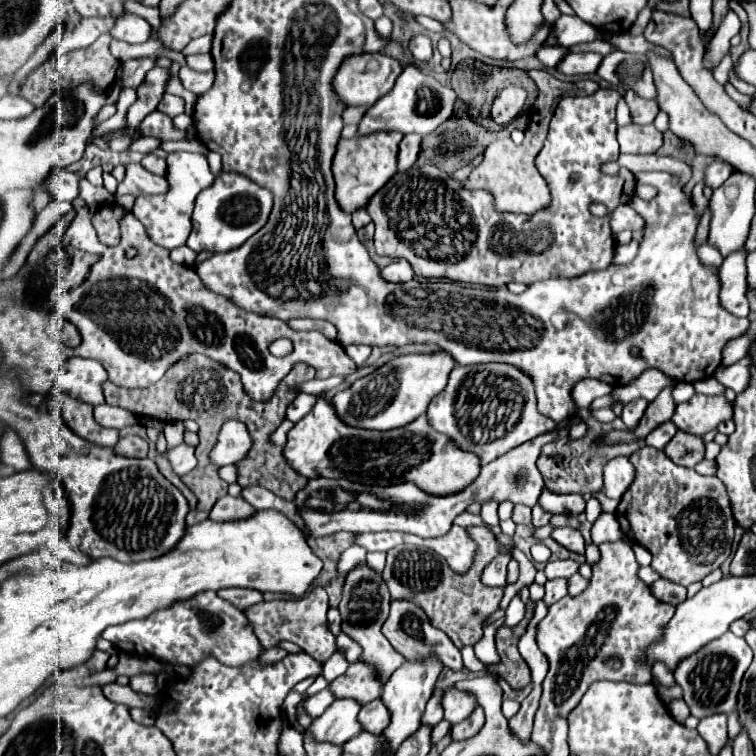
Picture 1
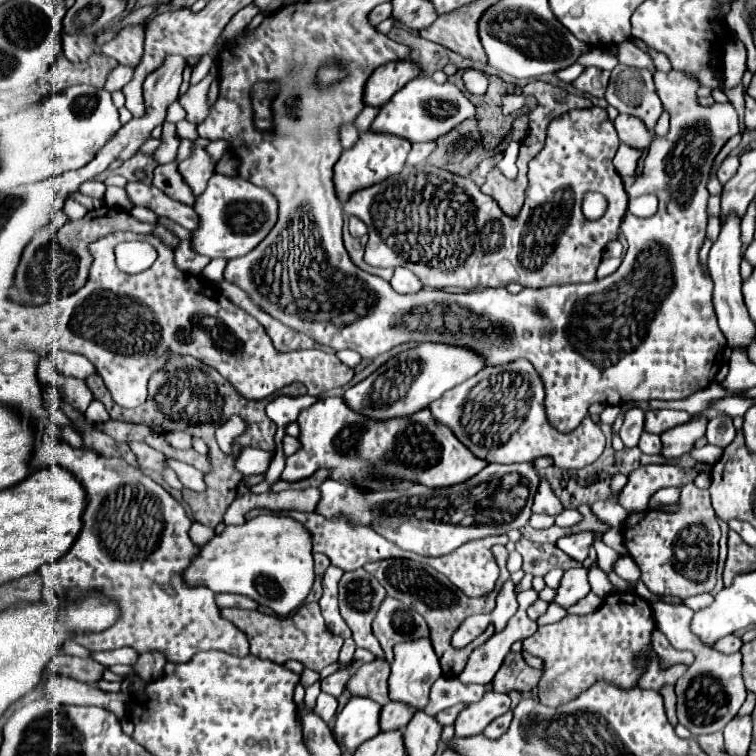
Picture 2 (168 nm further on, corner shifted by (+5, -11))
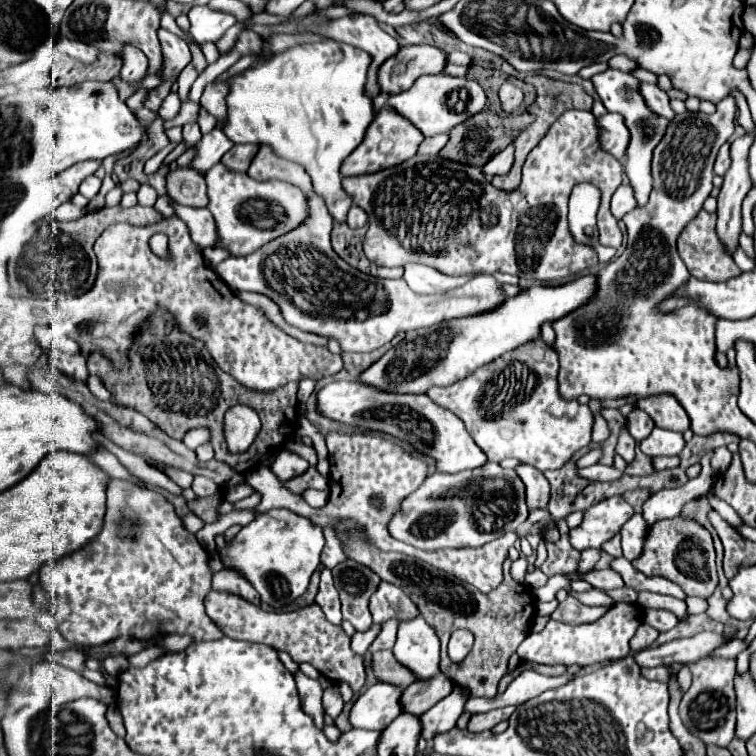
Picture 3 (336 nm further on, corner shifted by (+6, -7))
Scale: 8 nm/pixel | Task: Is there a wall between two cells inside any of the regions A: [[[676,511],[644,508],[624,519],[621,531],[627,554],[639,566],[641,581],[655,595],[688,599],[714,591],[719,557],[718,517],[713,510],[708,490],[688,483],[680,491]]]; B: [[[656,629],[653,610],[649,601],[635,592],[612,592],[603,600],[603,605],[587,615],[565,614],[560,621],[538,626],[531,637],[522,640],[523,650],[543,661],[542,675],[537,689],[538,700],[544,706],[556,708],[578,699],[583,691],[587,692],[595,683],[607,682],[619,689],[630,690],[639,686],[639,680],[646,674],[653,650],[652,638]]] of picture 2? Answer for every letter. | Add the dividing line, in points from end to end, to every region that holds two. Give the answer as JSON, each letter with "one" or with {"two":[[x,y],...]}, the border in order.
{"A":"one","B":"one"}

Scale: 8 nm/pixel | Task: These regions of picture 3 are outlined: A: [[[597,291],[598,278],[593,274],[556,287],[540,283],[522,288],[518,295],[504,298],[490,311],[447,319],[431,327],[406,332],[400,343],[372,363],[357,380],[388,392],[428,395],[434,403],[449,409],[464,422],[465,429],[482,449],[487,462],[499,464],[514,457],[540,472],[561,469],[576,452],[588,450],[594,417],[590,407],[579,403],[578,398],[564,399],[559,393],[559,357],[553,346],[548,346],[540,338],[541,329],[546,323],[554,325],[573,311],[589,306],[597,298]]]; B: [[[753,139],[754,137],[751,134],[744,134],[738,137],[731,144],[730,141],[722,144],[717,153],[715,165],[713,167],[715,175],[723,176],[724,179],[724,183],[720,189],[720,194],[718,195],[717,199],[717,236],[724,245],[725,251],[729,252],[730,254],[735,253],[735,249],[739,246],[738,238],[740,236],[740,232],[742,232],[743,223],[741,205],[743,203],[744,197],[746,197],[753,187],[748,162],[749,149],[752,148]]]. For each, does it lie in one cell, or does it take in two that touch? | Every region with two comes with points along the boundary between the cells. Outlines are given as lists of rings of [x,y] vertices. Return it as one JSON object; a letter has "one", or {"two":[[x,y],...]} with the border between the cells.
{"A":{"two":[[539,338],[515,346],[456,382],[445,386],[432,385],[425,393]]},"B":{"two":[[731,144],[728,149],[730,163],[723,175]]}}

